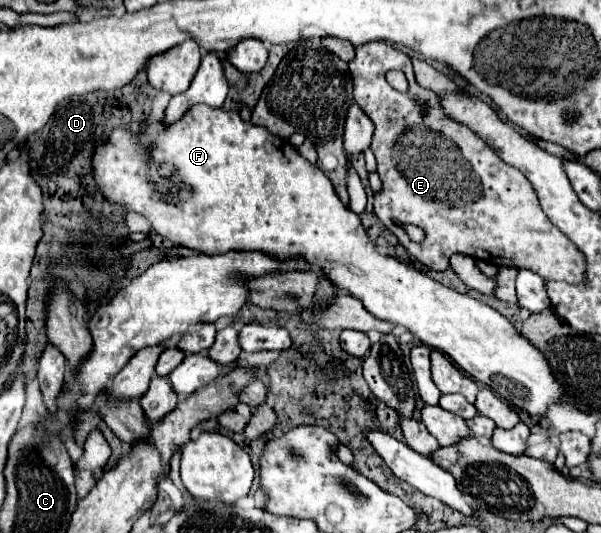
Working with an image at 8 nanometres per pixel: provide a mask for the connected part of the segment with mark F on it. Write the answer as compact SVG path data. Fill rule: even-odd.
M194 104L174 124L164 124L160 120L144 126L144 132L132 132L128 126L120 126L108 136L108 142L96 144L90 164L96 188L104 200L114 206L122 206L126 212L136 212L148 218L154 232L172 244L210 256L230 250L266 252L268 256L276 256L280 262L290 262L300 256L310 268L318 268L318 272L324 274L338 290L358 298L370 314L380 320L400 324L420 338L422 344L442 350L466 374L486 384L494 394L498 392L498 396L512 406L526 410L530 416L544 416L548 402L562 400L562 390L558 388L546 358L530 342L526 342L502 314L466 294L442 286L396 258L378 254L362 226L360 216L340 202L330 178L324 176L316 164L302 158L288 140L274 136L264 126L244 122L238 112ZM148 142L158 144L156 150L152 150L152 164ZM166 178L172 184L184 184L184 188L176 192L176 198L172 194L166 196Z

